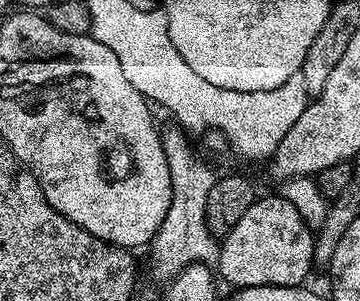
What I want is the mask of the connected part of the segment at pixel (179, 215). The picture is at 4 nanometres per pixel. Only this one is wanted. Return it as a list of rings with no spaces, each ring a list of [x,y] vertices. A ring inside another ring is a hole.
[[[178,125],[163,126],[163,147],[165,160],[169,160],[169,176],[171,177],[171,203],[169,212],[149,244],[149,251],[159,263],[155,270],[159,274],[174,276],[192,264],[215,264],[219,260],[220,243],[214,234],[209,232],[205,224],[205,199],[213,188],[217,177],[197,155],[191,151],[188,135]]]

